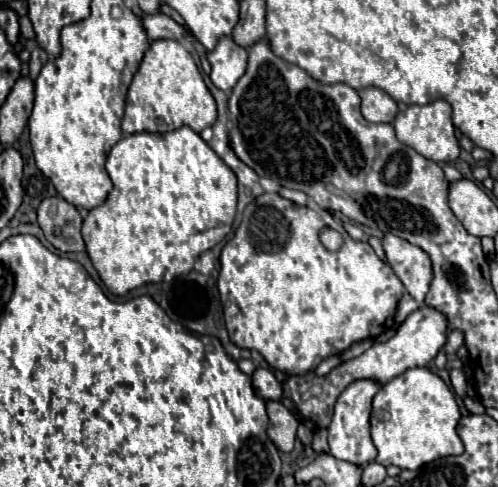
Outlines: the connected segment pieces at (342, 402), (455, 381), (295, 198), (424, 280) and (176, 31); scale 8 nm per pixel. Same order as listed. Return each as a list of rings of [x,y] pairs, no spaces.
[[[356,380],[352,382],[338,398],[332,422],[328,426],[328,444],[330,444],[330,454],[338,460],[364,466],[376,458],[376,446],[370,438],[370,410],[372,410],[372,398],[378,392],[378,384],[374,380]]]
[[[452,369],[450,372],[450,382],[452,388],[454,388],[454,392],[460,396],[460,398],[464,398],[466,396],[466,376],[464,374],[463,369]]]
[[[282,188],[278,194],[284,196],[284,198],[288,198],[288,200],[292,200],[292,202],[296,202],[296,204],[300,204],[300,206],[304,206],[306,204],[306,198],[308,198],[304,192],[290,190],[290,188]]]
[[[384,234],[382,248],[390,268],[406,286],[406,292],[400,298],[396,312],[396,322],[400,324],[406,320],[408,314],[424,304],[424,296],[432,280],[432,264],[422,248],[416,248],[414,244],[408,244],[394,234]]]
[[[156,12],[144,18],[144,28],[148,32],[150,40],[160,40],[160,38],[172,38],[172,40],[184,40],[186,36],[186,28],[180,26],[176,20],[172,20],[170,16]]]

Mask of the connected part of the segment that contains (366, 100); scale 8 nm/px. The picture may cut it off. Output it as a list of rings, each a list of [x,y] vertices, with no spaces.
[[[368,86],[368,88],[360,88],[358,96],[362,100],[362,116],[368,122],[392,122],[398,108],[396,102],[380,88]]]

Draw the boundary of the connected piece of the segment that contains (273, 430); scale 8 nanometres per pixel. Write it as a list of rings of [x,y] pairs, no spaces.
[[[268,400],[266,402],[266,410],[268,410],[268,428],[266,434],[268,438],[282,450],[282,452],[290,452],[296,444],[296,428],[298,428],[298,420],[294,418],[294,414],[278,400]]]

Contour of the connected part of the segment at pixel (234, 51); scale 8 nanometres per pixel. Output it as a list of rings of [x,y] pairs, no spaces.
[[[222,36],[214,50],[206,50],[206,58],[212,66],[212,82],[220,90],[228,92],[234,88],[234,84],[240,80],[240,76],[246,72],[248,64],[248,52],[246,48],[240,48],[232,42],[230,36]]]

